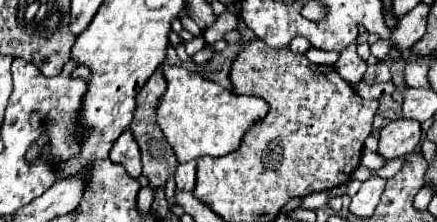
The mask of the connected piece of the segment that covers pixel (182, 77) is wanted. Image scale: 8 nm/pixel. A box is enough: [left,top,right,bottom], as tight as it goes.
[156,65,268,163]

